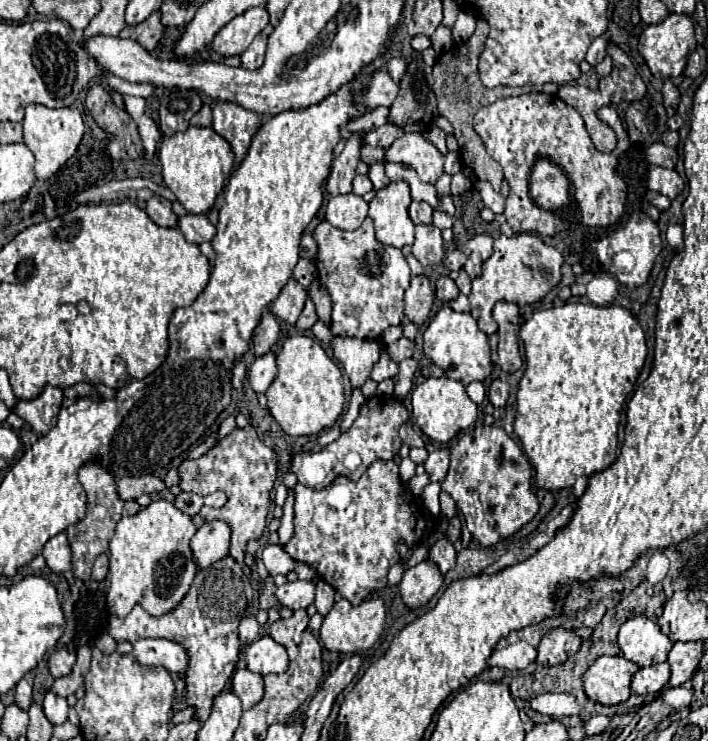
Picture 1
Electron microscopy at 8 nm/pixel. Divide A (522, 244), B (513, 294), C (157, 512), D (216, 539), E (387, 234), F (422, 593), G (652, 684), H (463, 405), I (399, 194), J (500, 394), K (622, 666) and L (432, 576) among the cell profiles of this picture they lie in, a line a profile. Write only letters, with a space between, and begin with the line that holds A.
A B
C
D
E I
F L
G
H
J
K

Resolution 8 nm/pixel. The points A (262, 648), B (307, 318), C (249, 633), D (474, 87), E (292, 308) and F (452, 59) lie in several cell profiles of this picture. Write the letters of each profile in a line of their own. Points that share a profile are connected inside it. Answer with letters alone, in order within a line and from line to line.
A
B
C
D F
E

